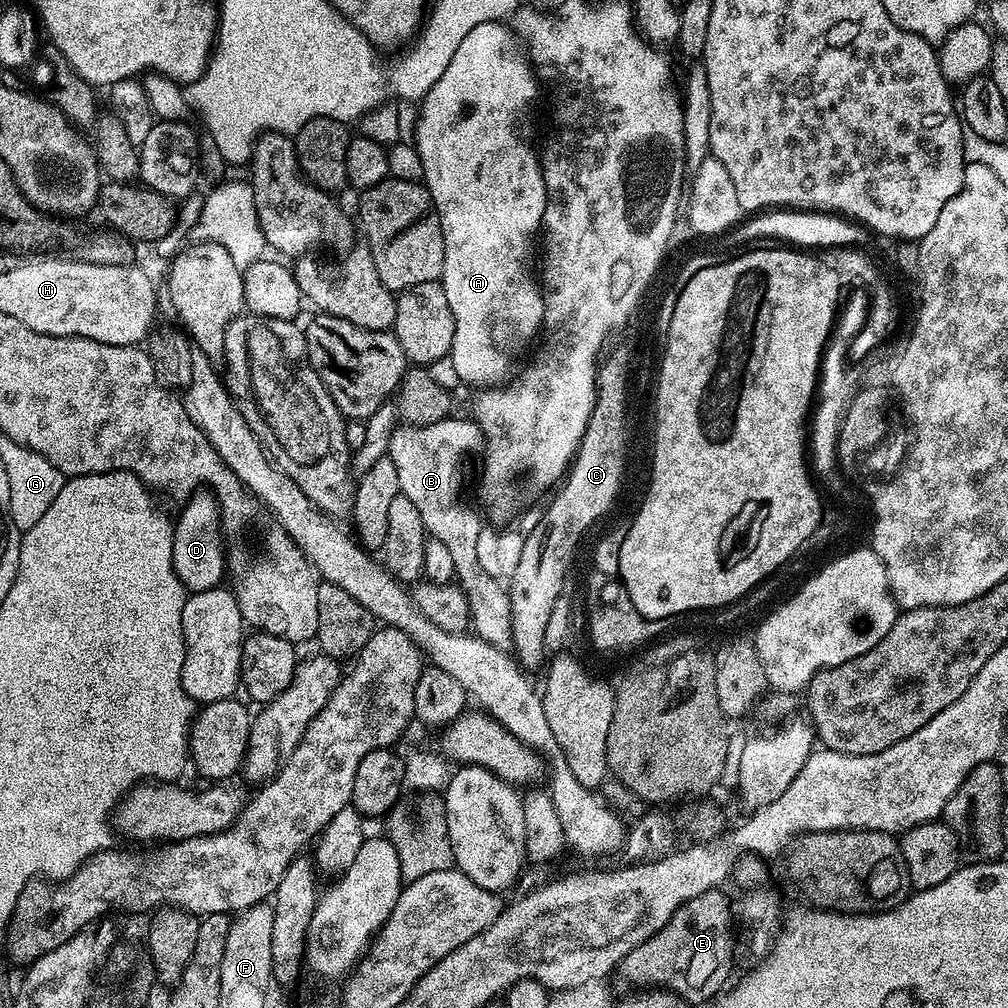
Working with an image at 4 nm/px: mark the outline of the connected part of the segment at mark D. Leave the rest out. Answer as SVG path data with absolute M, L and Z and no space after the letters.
M197 490L187 497L184 509L180 512L180 517L175 517L172 530L172 561L174 570L178 578L184 583L185 589L189 593L210 590L221 587L223 578L226 576L226 556L224 560L224 536L222 531L222 517L220 515L220 505L216 503L216 497L208 490Z

